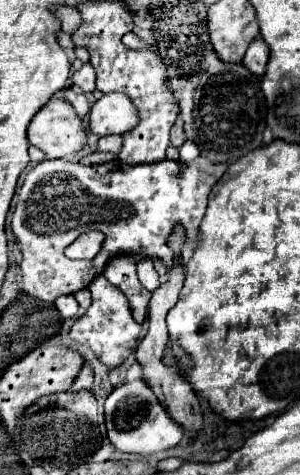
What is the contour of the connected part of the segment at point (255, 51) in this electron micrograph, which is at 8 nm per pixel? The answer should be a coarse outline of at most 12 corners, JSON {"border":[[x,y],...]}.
{"border":[[263,37],[251,41],[243,63],[251,73],[265,73],[269,47]]}

